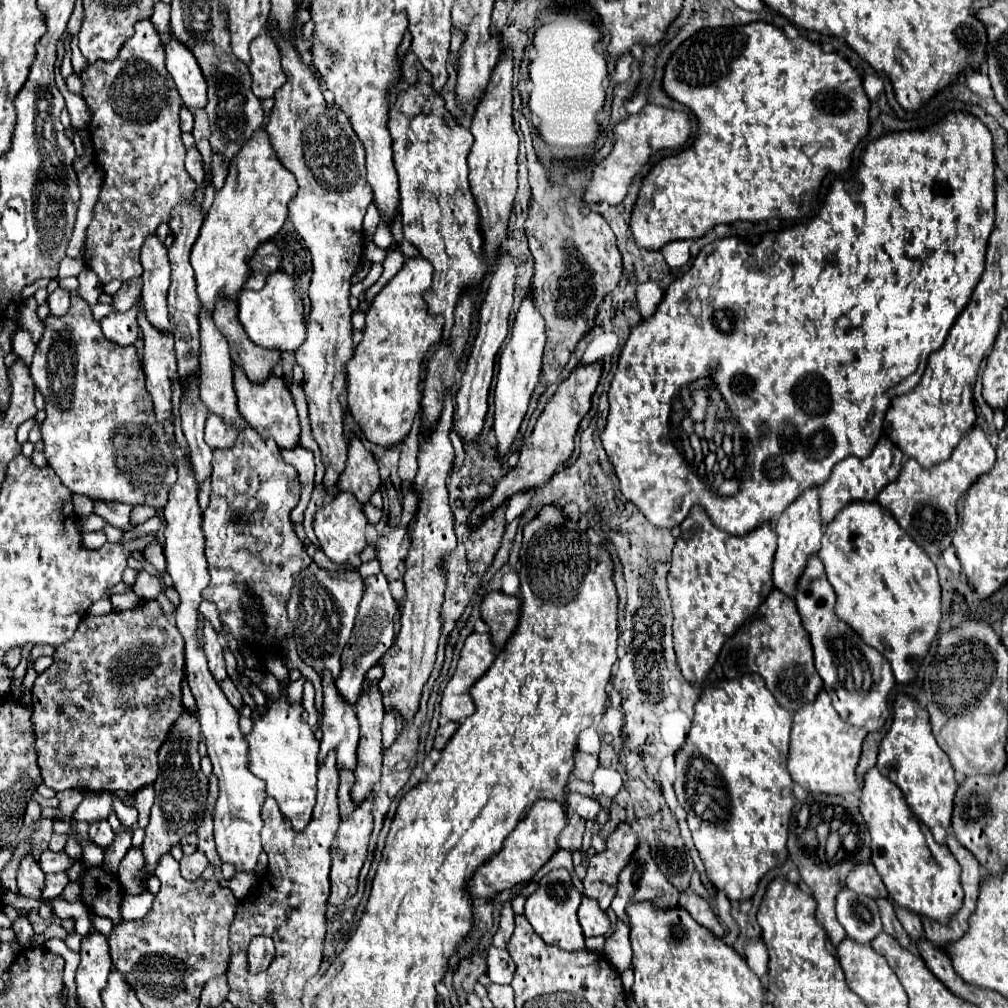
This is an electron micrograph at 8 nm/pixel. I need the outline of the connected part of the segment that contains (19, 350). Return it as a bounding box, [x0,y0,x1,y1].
[12,330,36,364]

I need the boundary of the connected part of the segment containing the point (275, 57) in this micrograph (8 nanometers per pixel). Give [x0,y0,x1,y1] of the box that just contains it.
[250,32,286,100]

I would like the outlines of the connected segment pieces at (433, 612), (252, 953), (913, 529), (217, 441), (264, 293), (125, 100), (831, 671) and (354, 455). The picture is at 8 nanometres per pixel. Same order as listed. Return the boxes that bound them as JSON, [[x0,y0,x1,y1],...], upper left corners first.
[[380,398,456,722],[248,936,274,972],[878,428,996,558],[204,414,238,448],[238,270,306,352],[82,20,196,284],[794,556,896,732],[336,434,380,504]]

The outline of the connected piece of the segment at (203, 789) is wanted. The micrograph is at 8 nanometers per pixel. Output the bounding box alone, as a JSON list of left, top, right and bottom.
[142,710,208,874]

